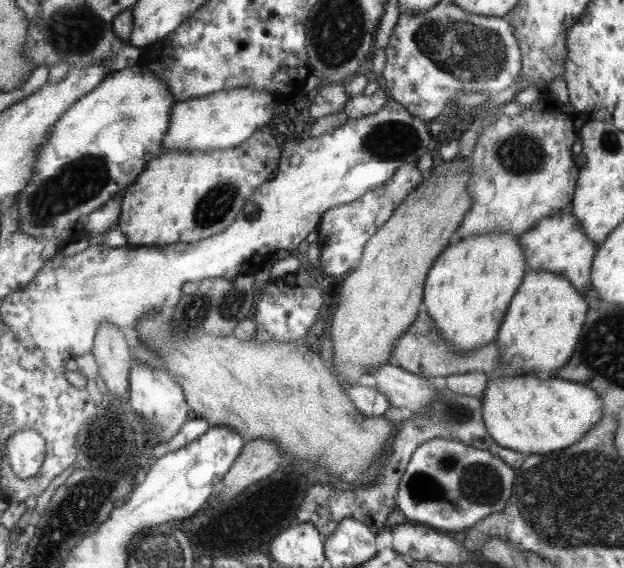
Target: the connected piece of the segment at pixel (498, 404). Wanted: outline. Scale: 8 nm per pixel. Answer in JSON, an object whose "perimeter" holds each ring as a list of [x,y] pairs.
{"perimeter":[[[490,375],[480,400],[487,434],[498,445],[526,455],[575,444],[603,415],[602,398],[591,387],[540,375]]]}

